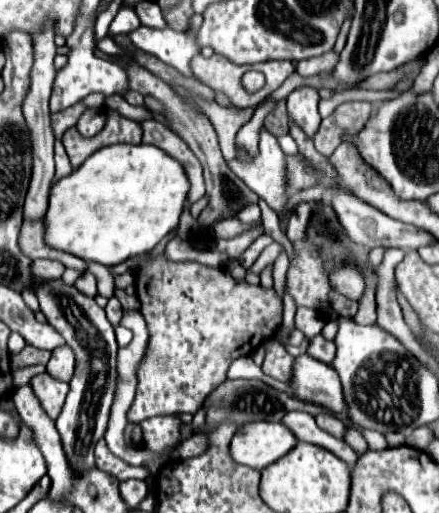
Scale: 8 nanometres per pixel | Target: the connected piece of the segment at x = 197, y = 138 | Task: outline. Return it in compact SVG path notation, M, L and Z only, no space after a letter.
M132 62L126 72L128 72L128 80L130 80L130 90L140 90L144 96L150 94L150 96L154 96L156 100L160 100L160 102L164 104L164 108L166 108L166 112L168 112L166 118L168 118L168 122L172 124L172 130L192 148L192 152L196 154L196 158L200 160L200 164L202 164L202 168L204 168L206 194L210 196L210 204L208 204L208 206L200 212L200 216L198 216L198 222L200 222L202 226L212 226L218 218L232 218L232 216L236 216L238 210L244 208L246 204L258 202L258 196L256 196L250 188L246 188L246 184L244 184L238 176L234 176L234 172L226 166L226 160L222 158L222 152L220 152L220 148L218 148L216 132L214 132L214 128L212 128L212 124L210 124L208 118L198 116L188 104L184 104L184 102L176 96L176 92L174 92L164 80L160 80L158 76L154 76L154 74L148 72L146 68L138 66L136 62Z

